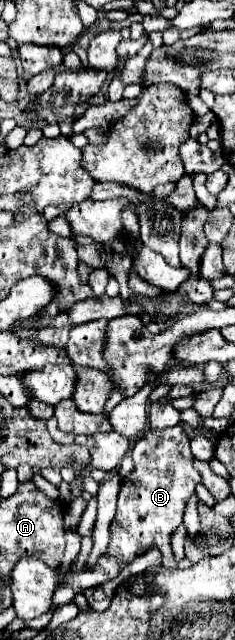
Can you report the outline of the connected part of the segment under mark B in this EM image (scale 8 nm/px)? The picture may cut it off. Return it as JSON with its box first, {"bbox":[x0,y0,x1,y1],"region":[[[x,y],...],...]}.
{"bbox":[52,425,200,609],"region":[[[176,425],[172,429],[148,429],[136,441],[132,449],[134,471],[122,481],[122,487],[120,487],[118,511],[110,525],[108,551],[98,559],[98,565],[94,571],[88,571],[88,573],[70,571],[66,575],[64,583],[54,593],[52,609],[58,609],[64,603],[72,601],[72,597],[80,591],[112,581],[114,577],[120,575],[122,565],[134,561],[142,549],[152,545],[156,545],[163,554],[163,565],[166,568],[171,570],[178,568],[178,562],[172,554],[171,535],[182,523],[184,507],[190,495],[194,493],[196,485],[200,483],[200,473],[192,465],[192,453],[190,453],[188,441],[190,437],[186,435],[182,425]]]}

